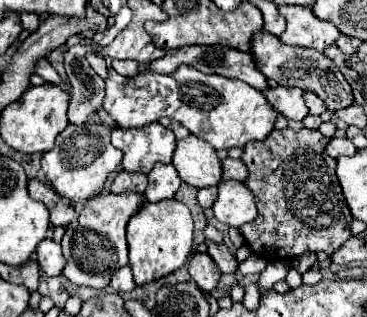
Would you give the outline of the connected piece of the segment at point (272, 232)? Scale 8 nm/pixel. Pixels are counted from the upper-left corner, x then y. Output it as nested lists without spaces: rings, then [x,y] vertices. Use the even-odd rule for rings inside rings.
[[[273,129],[273,133],[267,137],[267,141],[251,141],[243,149],[241,161],[247,165],[247,179],[245,187],[255,195],[257,203],[257,217],[255,221],[247,223],[241,227],[241,233],[249,245],[249,249],[263,257],[263,259],[281,259],[281,257],[297,257],[305,251],[325,251],[333,253],[337,251],[349,237],[351,237],[351,211],[345,203],[341,185],[335,175],[337,161],[325,153],[329,139],[323,137],[319,131],[311,129],[301,129],[301,131],[291,131],[291,129]]]

